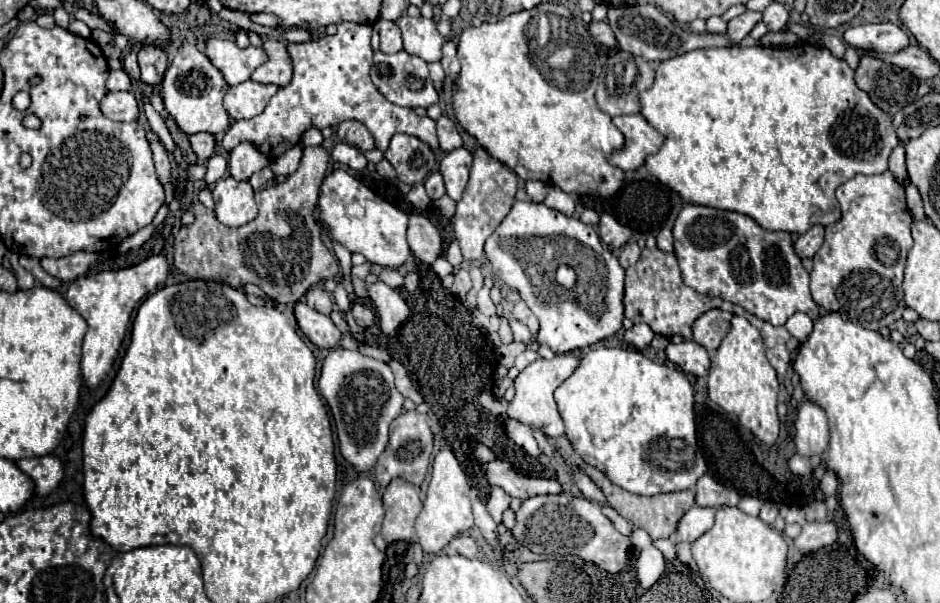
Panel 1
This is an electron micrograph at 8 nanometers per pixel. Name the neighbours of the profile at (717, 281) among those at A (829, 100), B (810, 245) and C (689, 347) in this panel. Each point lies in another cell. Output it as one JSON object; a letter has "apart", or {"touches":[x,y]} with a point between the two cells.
{"A":{"touches":[743,214]},"B":{"touches":[795,249]},"C":"apart"}

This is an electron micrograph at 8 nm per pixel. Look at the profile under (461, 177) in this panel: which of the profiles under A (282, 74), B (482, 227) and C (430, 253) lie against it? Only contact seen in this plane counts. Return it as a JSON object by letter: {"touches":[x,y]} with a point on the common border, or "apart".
{"A":"apart","B":{"touches":[469,177]},"C":"apart"}

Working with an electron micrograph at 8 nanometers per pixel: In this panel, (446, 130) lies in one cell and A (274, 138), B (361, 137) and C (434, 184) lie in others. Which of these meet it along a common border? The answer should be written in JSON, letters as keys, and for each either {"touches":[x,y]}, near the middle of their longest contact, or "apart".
{"A":{"touches":[436,136]},"B":"apart","C":"apart"}

